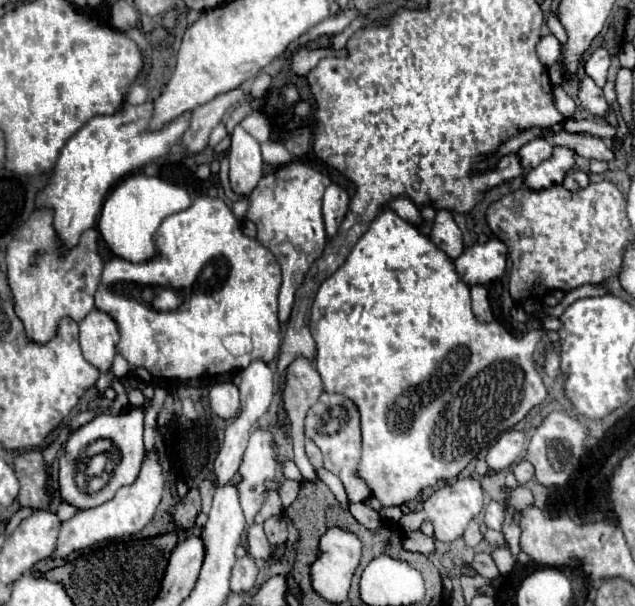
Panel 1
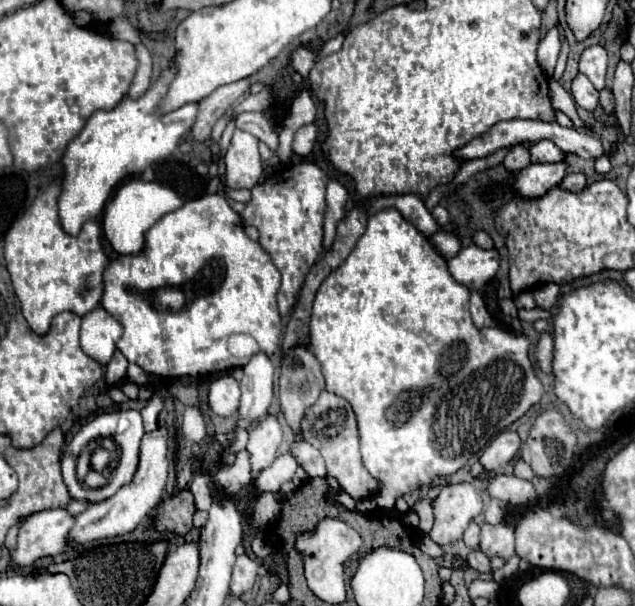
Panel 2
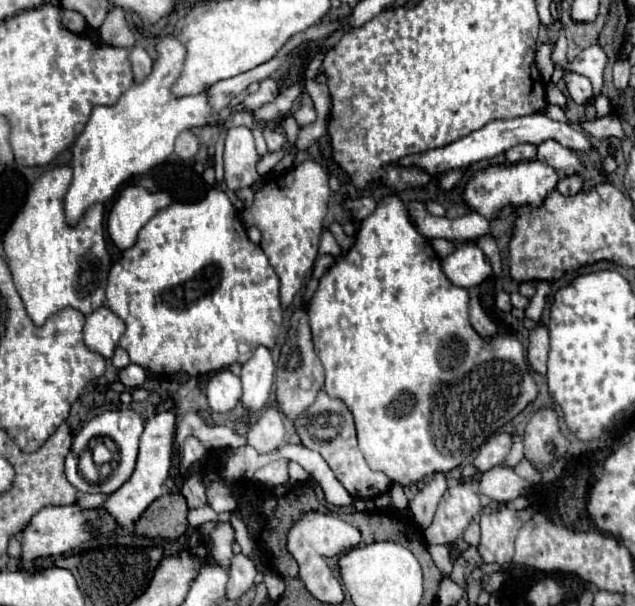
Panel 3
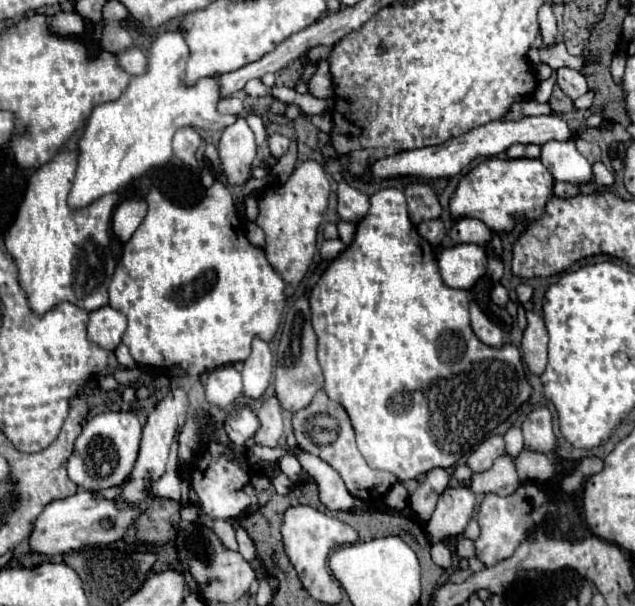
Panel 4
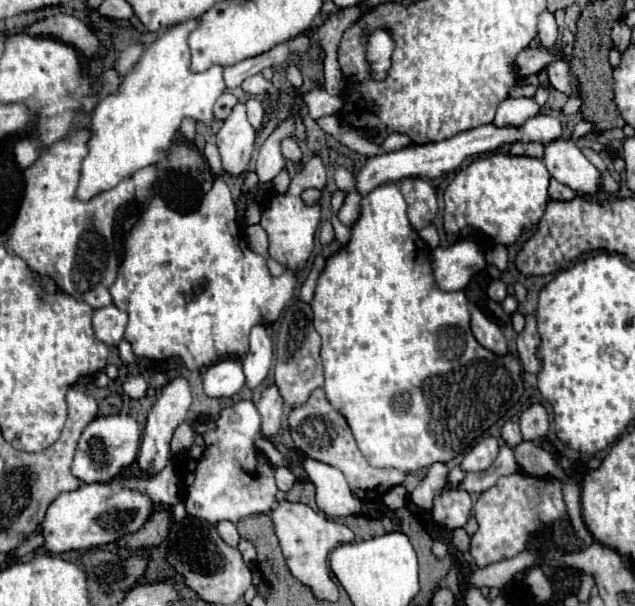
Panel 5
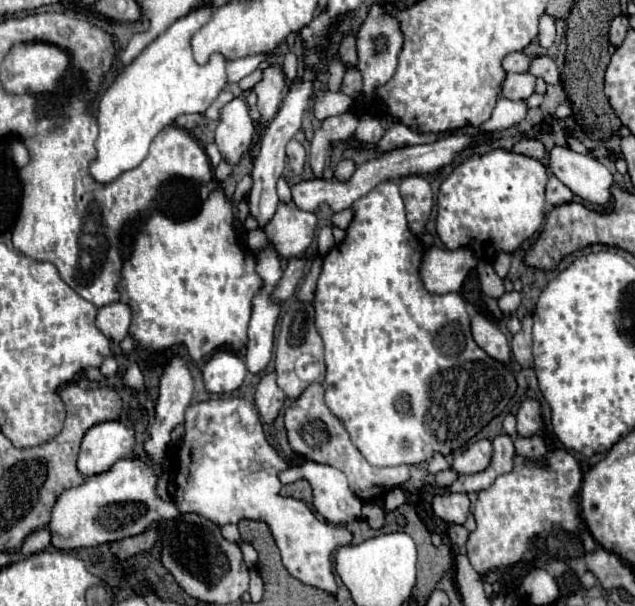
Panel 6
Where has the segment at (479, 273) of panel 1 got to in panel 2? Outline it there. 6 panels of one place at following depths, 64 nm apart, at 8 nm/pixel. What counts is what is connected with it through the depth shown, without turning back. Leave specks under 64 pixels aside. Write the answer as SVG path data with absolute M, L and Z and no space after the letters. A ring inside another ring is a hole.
M470 244L448 260L448 268L454 280L468 286L470 290L478 290L498 274L500 254L496 248L486 250L476 244Z

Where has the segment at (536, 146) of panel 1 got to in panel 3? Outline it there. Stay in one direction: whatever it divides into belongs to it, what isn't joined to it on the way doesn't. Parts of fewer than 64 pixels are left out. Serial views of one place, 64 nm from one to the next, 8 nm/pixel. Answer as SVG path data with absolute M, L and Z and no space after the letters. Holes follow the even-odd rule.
M546 140L538 146L538 156L536 160L556 168L558 172L562 174L574 174L578 170L582 170L582 164L580 164L580 158L576 152L564 148L562 144L558 144L556 140Z

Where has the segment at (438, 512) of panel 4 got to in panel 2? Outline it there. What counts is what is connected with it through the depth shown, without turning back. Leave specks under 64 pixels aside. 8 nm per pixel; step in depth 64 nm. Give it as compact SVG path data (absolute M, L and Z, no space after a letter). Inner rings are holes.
M470 482L448 484L434 498L434 528L430 538L444 546L462 538L466 526L482 512L480 490Z

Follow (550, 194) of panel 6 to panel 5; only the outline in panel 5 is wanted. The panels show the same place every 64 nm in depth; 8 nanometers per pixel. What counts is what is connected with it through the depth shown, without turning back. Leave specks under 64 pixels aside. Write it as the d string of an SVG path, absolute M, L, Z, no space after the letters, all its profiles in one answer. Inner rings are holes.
M550 180L550 188L548 188L548 194L550 194L550 198L552 200L572 200L574 196L576 196L576 192L570 188L570 186L566 186L566 184L560 184L558 180Z

